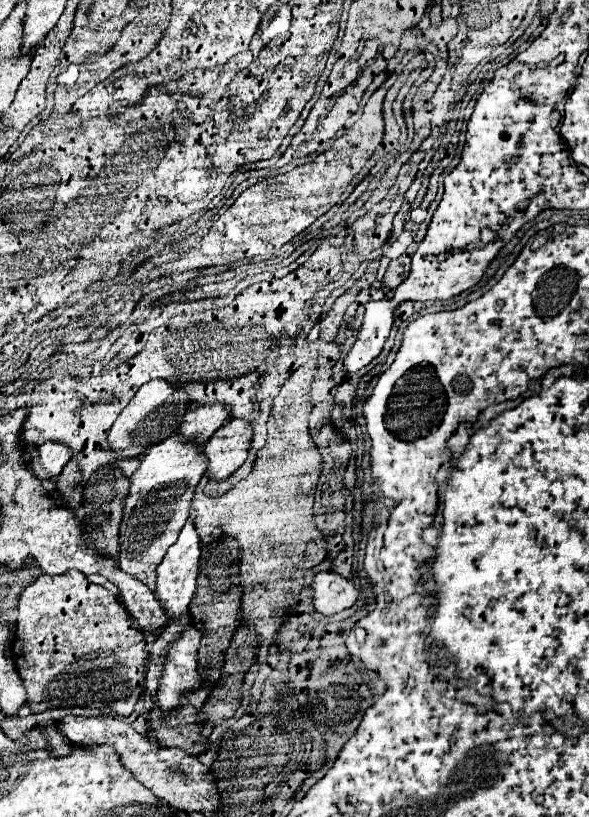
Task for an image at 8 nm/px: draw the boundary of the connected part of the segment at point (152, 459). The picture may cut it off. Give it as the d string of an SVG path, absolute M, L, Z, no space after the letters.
M180 435L154 445L140 461L140 467L130 477L130 491L124 497L124 519L120 523L120 559L118 567L146 583L154 585L154 569L160 557L176 541L188 519L188 509L198 481L204 475L204 455L194 443L186 443Z

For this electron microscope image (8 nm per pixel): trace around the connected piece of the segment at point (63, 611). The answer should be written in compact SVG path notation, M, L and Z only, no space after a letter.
M76 569L60 575L40 575L20 595L11 651L32 713L52 707L96 707L118 717L128 717L144 691L144 661L148 659L144 645L146 635L134 627L126 607L110 591L90 583Z

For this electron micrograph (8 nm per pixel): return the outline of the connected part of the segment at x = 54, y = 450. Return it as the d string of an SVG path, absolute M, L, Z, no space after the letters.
M44 443L38 447L38 459L40 465L44 467L48 479L54 479L60 475L62 467L68 463L68 449L64 449L64 445L56 445L56 443Z

